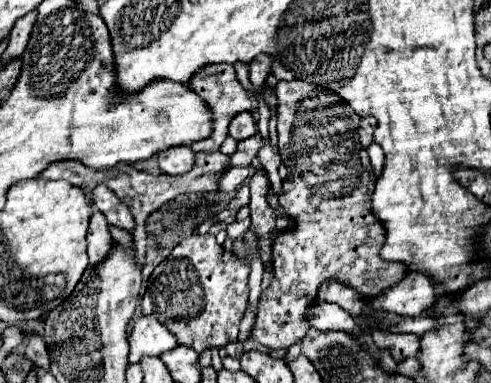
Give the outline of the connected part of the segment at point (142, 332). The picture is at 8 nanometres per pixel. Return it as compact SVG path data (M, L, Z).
M144 315L136 319L128 343L130 343L130 363L138 363L144 355L166 353L178 345L176 337L154 315Z

